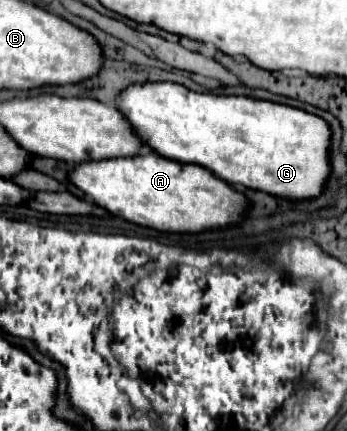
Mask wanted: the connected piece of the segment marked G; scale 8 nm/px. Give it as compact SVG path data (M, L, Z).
M169 81L133 83L117 95L115 105L121 111L121 115L129 121L133 133L151 151L179 163L201 165L227 183L239 183L243 187L267 191L271 195L287 199L311 199L321 193L323 183L329 175L329 161L327 161L327 149L331 141L329 125L321 117L311 115L297 107L243 95L237 97L237 95L195 93L183 85Z

